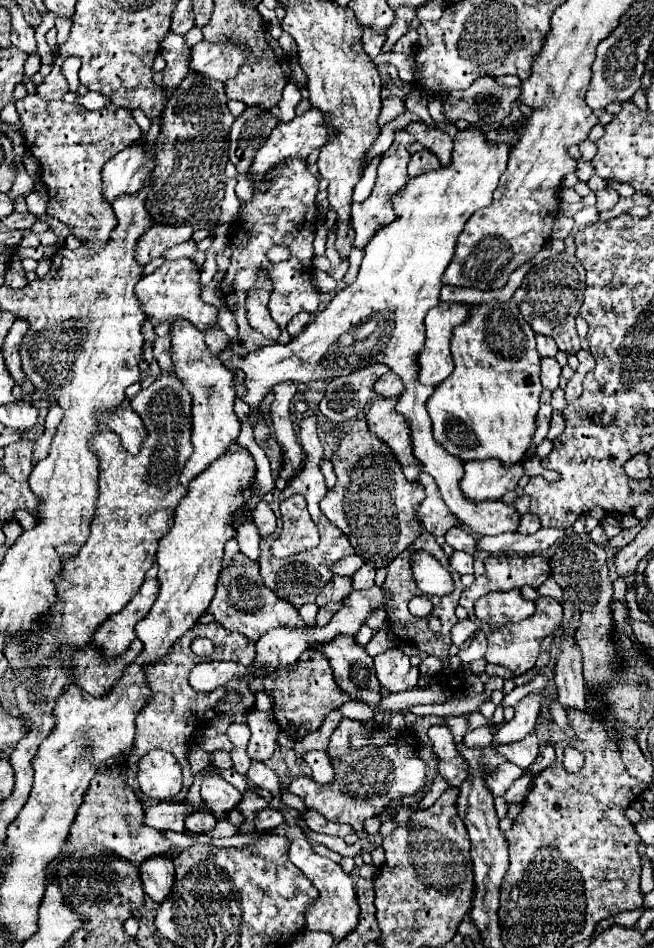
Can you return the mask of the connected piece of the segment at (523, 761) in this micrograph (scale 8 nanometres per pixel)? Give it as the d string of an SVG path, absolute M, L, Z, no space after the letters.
M530 734L524 740L518 740L518 742L512 742L512 744L498 744L496 738L494 738L492 748L500 756L504 756L508 762L526 770L538 756L538 736Z

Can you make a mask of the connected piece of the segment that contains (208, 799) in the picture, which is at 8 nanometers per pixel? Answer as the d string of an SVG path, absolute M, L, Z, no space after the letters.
M206 776L202 780L202 788L200 788L202 800L208 806L208 810L216 816L216 820L222 820L228 816L230 810L234 810L234 806L242 800L242 794L228 784L224 778L220 776Z

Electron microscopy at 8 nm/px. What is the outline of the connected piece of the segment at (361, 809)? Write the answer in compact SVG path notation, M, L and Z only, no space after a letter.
M410 730L388 748L364 748L364 752L352 752L348 760L336 764L334 772L336 782L330 786L316 784L312 778L294 778L290 792L300 796L308 808L318 810L326 820L350 824L356 834L362 834L366 818L378 816L388 804L394 804L404 796L418 794L426 784L424 760L416 754L416 738Z

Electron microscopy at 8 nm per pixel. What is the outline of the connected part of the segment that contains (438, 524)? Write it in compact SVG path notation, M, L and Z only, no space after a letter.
M420 472L416 482L426 490L426 498L420 502L420 508L416 510L416 518L420 520L424 530L430 532L432 536L444 536L450 528L456 526L456 516L452 516L452 512L448 512L448 508L442 506L440 492L432 476Z

